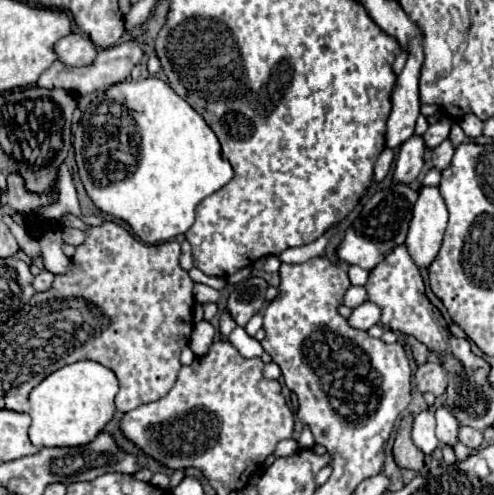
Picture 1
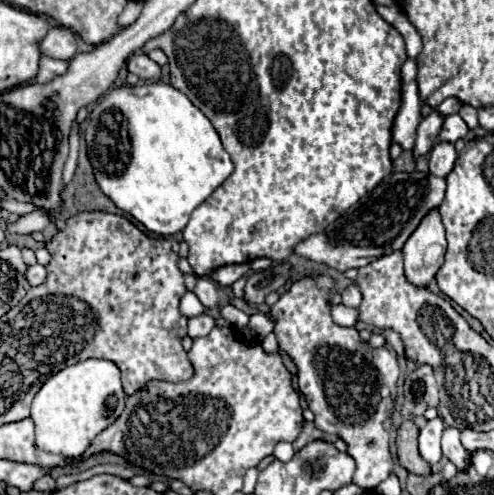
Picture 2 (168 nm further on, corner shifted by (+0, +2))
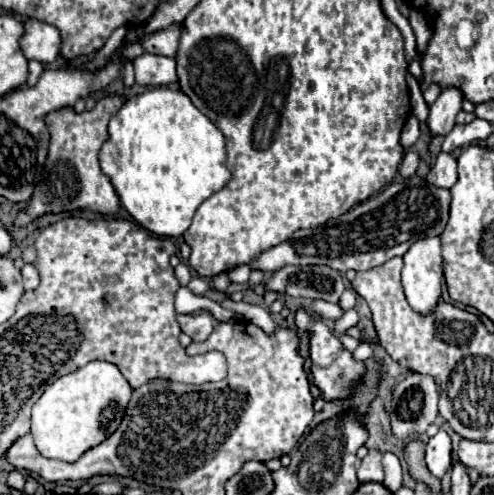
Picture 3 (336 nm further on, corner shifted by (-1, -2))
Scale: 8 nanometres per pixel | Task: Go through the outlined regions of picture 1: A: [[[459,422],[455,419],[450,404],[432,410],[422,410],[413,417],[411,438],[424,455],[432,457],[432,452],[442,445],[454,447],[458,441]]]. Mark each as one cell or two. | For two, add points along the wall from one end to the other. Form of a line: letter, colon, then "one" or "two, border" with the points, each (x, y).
A: two, border (434, 412), (434, 432), (440, 445)

